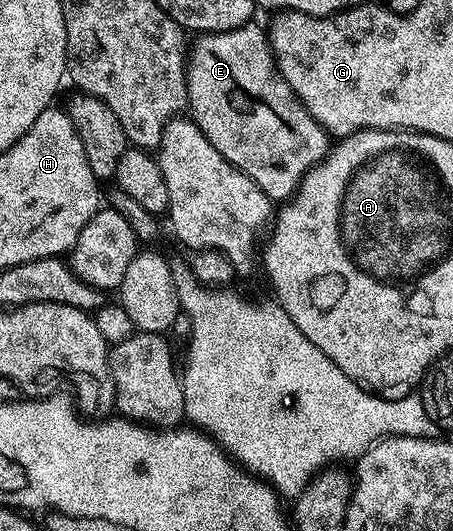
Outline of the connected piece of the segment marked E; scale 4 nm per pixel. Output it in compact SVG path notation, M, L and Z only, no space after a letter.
M250 20L234 30L203 34L196 39L198 42L194 46L192 43L185 68L185 87L189 97L187 110L203 136L207 136L207 140L219 148L221 155L235 169L243 171L270 200L288 200L296 194L297 186L306 172L329 153L331 138L309 115L279 72L266 27L256 26L255 23Z

